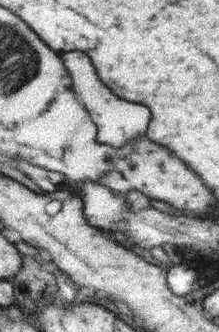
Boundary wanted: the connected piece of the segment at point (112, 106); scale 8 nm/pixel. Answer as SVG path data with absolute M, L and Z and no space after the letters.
M61 52L60 56L70 74L76 99L89 111L92 121L96 124L98 143L120 149L124 145L132 145L134 138L146 136L148 121L150 121L148 107L116 97L114 92L96 75L96 69L86 53Z

